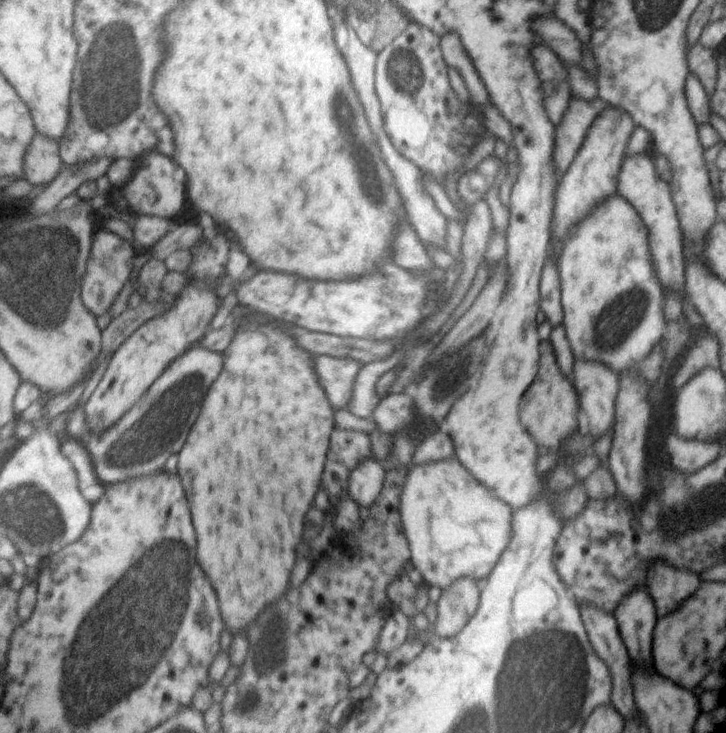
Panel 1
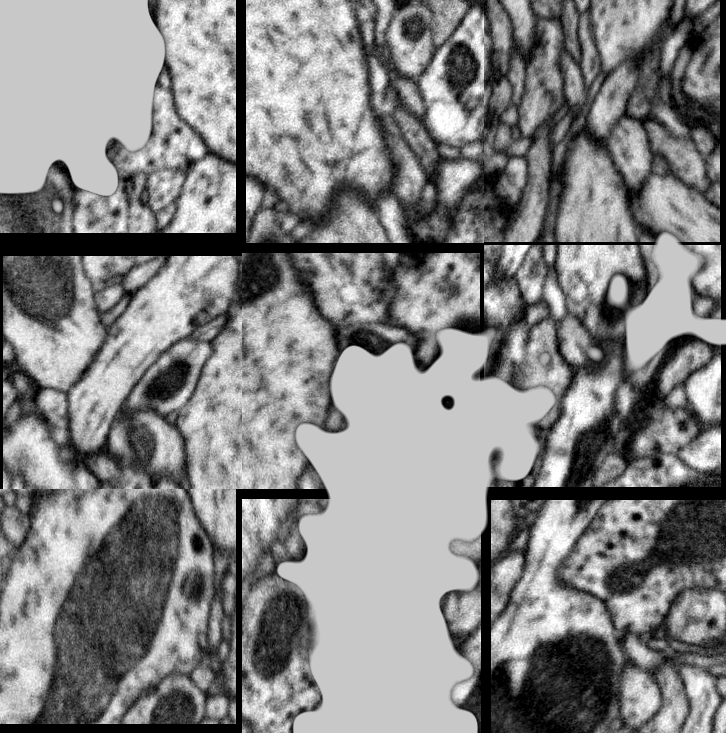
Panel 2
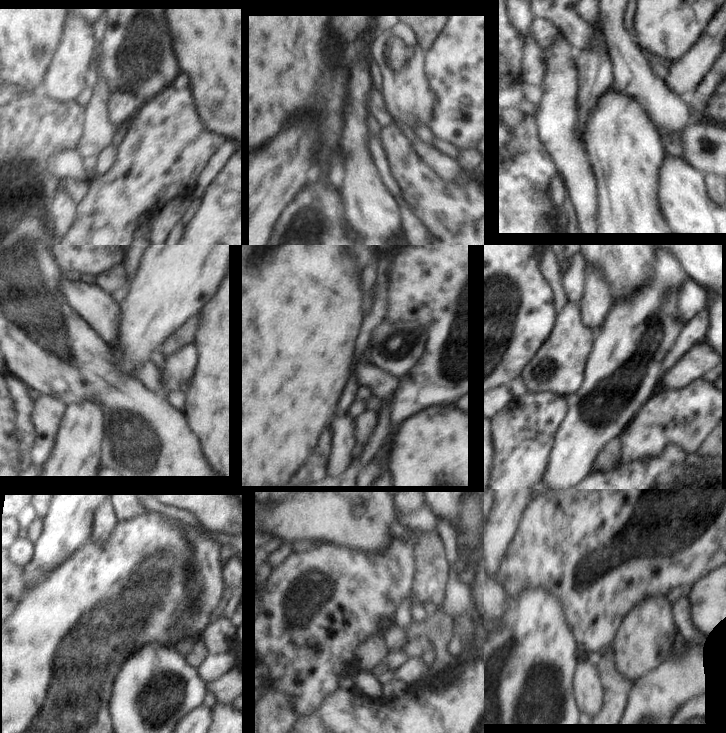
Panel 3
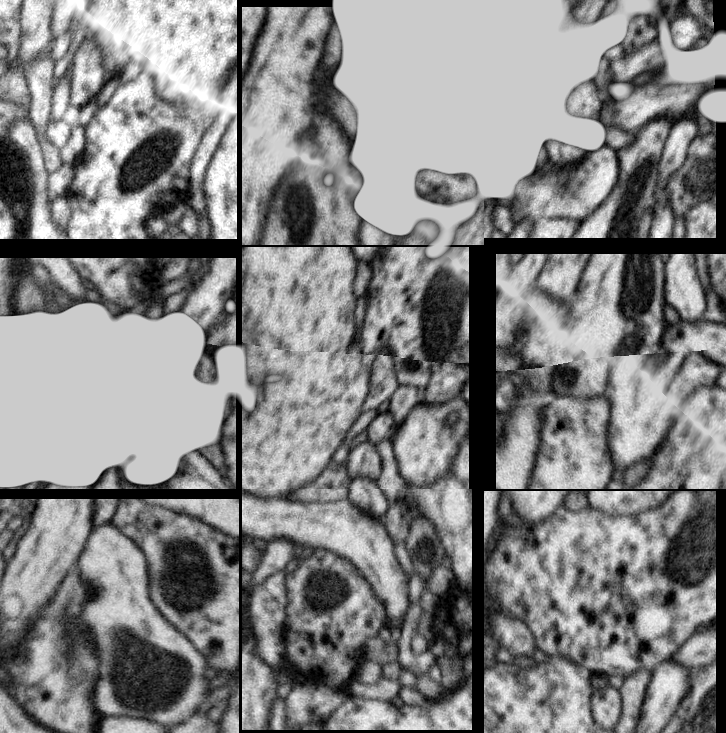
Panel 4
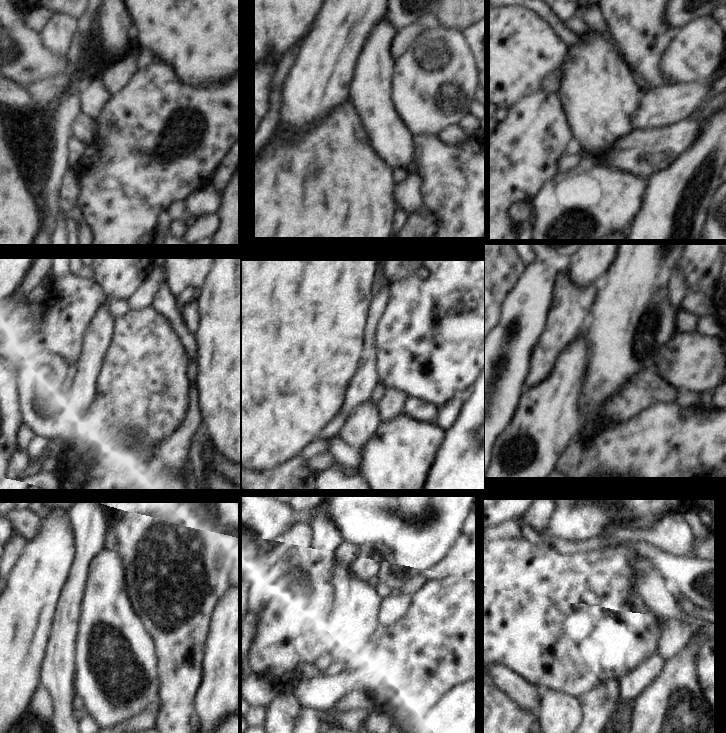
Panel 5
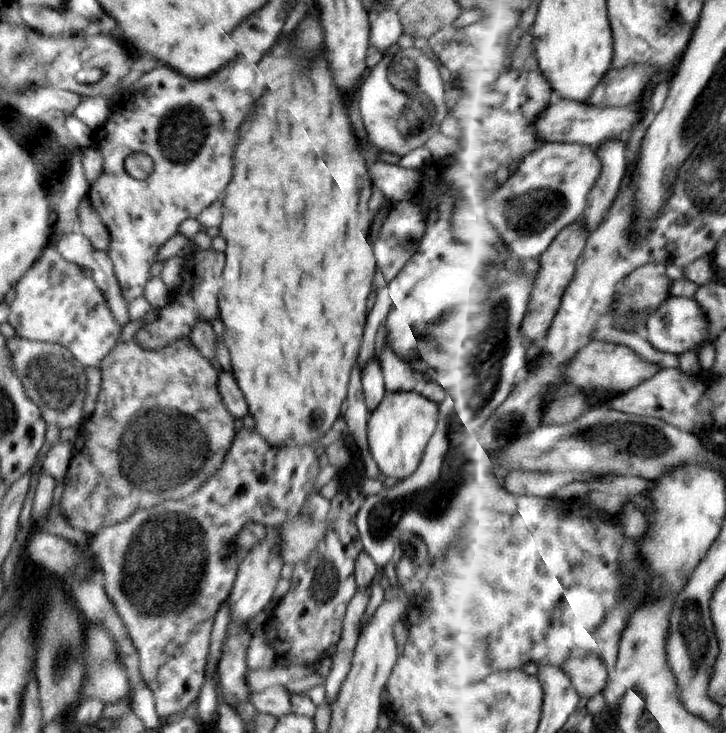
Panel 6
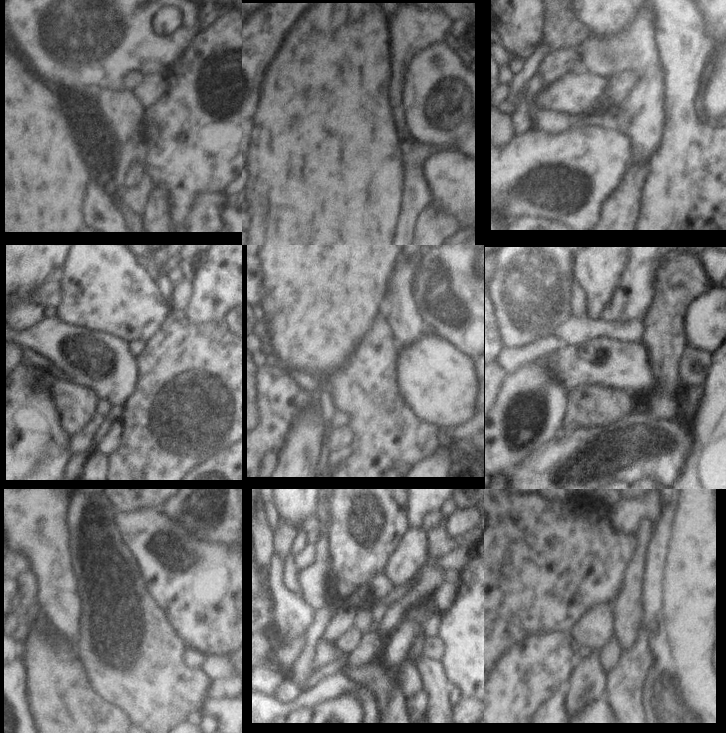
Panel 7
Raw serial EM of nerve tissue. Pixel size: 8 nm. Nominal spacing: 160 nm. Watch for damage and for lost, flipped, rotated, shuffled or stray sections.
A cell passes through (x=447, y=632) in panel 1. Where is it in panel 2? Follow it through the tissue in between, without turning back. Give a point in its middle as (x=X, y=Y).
(x=465, y=607)

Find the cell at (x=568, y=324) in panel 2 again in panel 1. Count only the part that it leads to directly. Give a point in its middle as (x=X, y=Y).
(x=598, y=387)

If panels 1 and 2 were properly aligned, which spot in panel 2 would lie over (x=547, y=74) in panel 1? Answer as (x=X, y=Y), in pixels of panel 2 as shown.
(x=562, y=64)

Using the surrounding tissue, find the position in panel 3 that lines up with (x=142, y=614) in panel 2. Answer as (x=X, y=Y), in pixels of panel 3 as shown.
(x=142, y=623)

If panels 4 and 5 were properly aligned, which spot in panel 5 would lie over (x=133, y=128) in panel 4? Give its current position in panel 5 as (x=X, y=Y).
(x=146, y=120)

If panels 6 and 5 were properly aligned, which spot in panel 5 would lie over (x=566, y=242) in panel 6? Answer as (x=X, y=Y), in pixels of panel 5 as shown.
(x=570, y=264)

